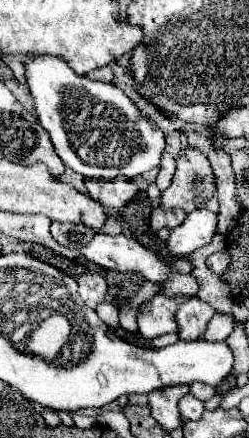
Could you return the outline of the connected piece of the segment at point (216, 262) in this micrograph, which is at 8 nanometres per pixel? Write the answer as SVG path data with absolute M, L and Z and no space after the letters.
M226 250L222 252L214 252L212 256L206 258L206 266L216 272L216 274L224 274L228 270L228 264L230 264L230 258L226 256Z

